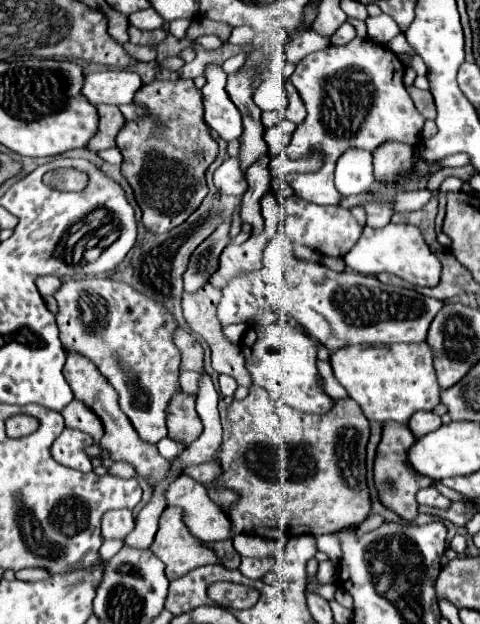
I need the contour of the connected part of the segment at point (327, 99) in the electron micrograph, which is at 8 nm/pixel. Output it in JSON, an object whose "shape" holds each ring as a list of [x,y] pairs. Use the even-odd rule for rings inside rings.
{"shape":[[[358,37],[344,47],[328,45],[324,51],[310,53],[304,61],[300,61],[300,65],[292,75],[292,85],[298,89],[308,109],[308,115],[304,123],[296,127],[292,141],[288,143],[284,153],[288,159],[302,159],[312,151],[320,151],[324,155],[324,165],[316,173],[290,173],[284,177],[284,181],[294,189],[294,193],[300,199],[318,203],[318,205],[338,205],[340,193],[334,187],[334,167],[338,157],[348,149],[366,149],[374,153],[374,149],[392,141],[418,145],[426,119],[414,107],[402,77],[404,77],[404,65],[388,47],[378,45],[370,39],[358,39]]]}

